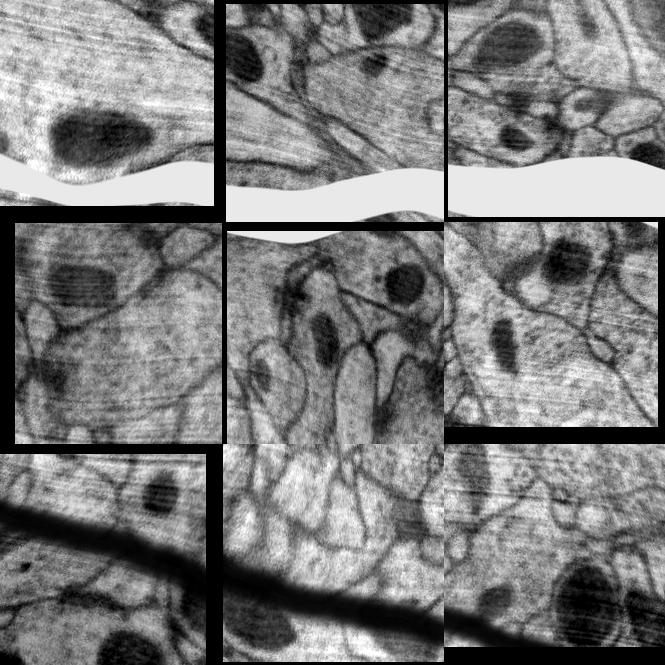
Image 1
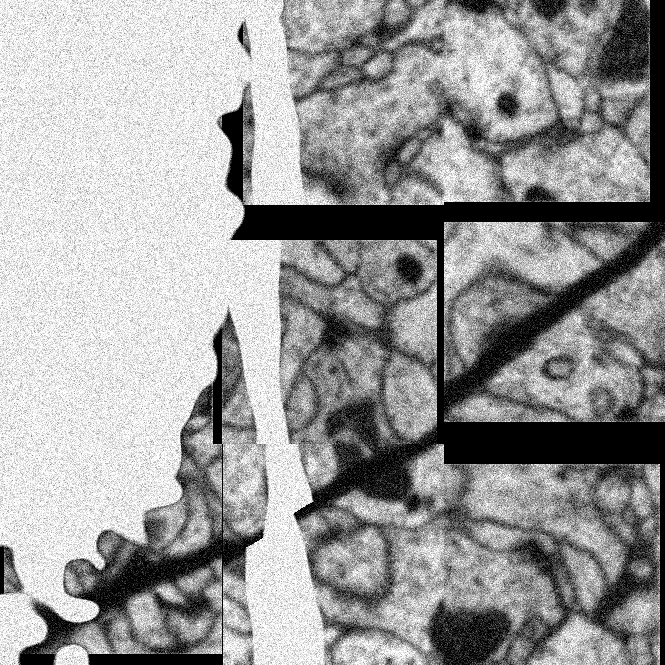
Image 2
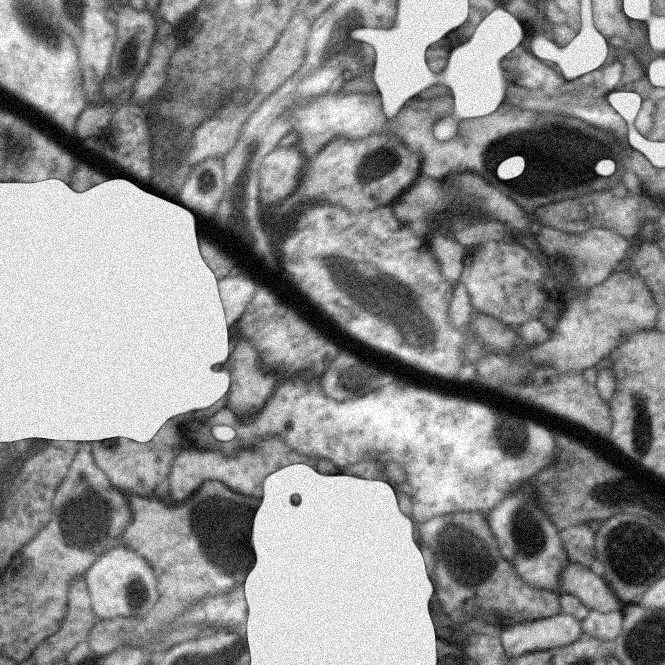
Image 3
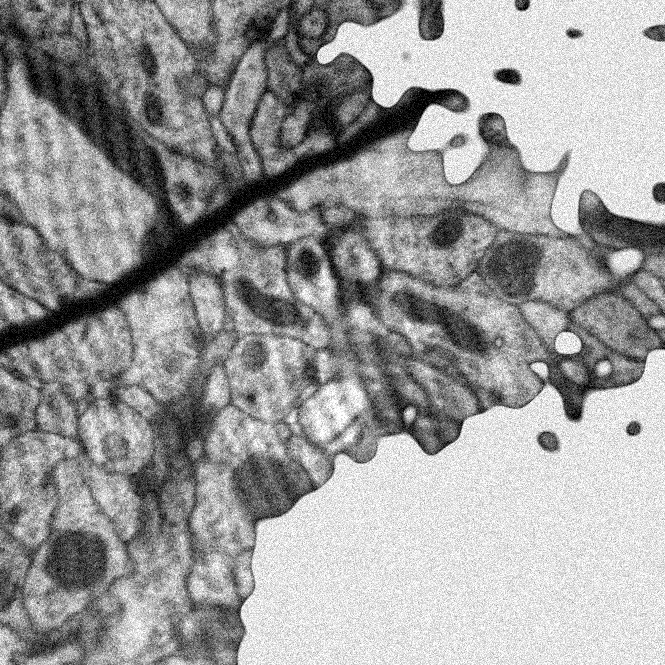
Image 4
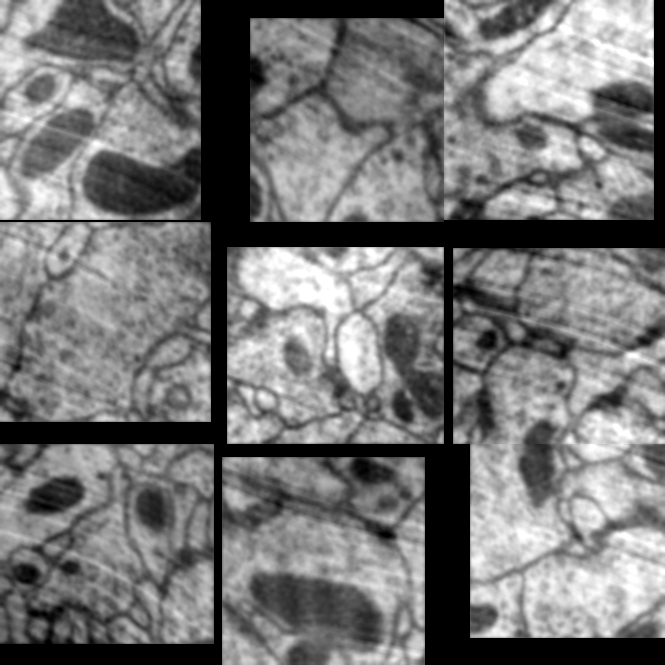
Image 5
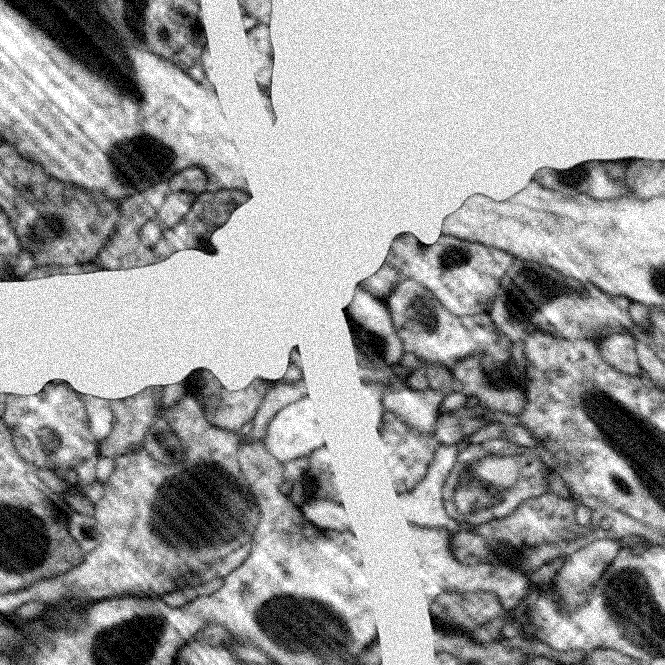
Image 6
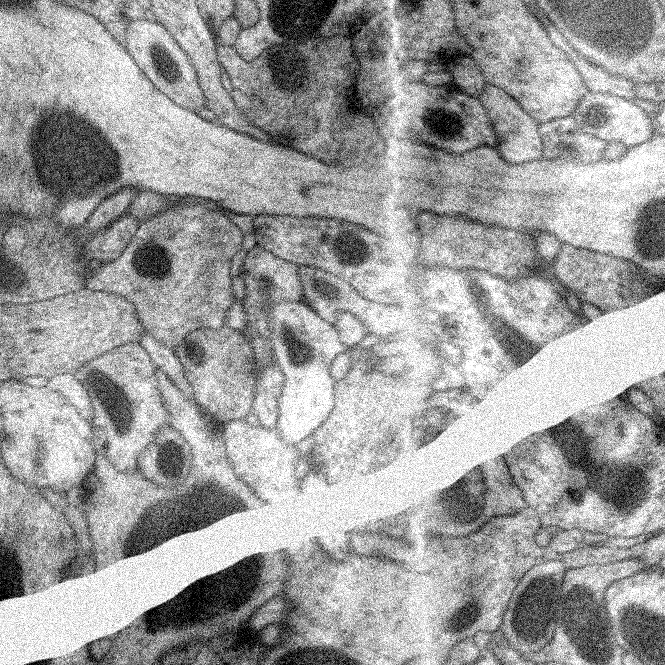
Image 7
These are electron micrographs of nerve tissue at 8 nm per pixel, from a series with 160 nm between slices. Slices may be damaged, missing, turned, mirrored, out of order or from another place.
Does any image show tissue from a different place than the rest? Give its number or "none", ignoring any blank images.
none

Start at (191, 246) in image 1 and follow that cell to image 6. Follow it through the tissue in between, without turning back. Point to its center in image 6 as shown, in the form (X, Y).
(177, 206)

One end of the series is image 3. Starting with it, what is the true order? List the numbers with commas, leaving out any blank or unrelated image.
3, 4, 6, 7, 1, 5, 2

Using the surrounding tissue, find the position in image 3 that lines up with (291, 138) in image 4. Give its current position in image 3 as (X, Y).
(209, 20)

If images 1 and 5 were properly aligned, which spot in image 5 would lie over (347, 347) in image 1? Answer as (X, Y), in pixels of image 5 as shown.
(375, 316)

